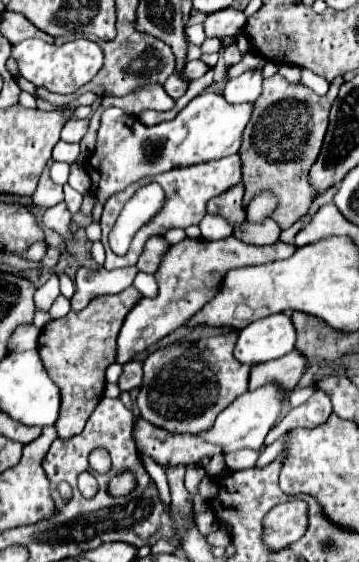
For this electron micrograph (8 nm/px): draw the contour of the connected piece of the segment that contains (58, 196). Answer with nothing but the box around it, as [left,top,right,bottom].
[33,159,63,207]

